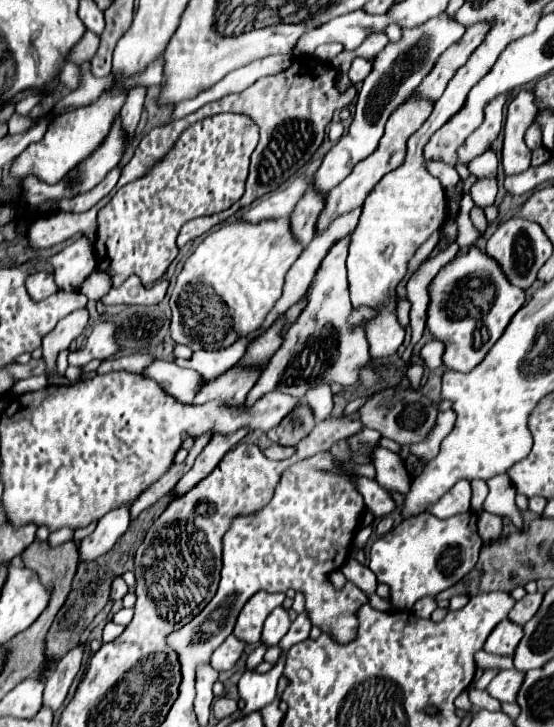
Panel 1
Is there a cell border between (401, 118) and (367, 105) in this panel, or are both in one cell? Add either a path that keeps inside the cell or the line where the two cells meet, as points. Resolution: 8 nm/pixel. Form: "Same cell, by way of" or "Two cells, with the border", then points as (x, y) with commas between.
Two cells, with the border (342, 181), (358, 163), (361, 163), (366, 157), (374, 153), (385, 133), (385, 126), (390, 115), (400, 105), (403, 105), (408, 99), (412, 98)

